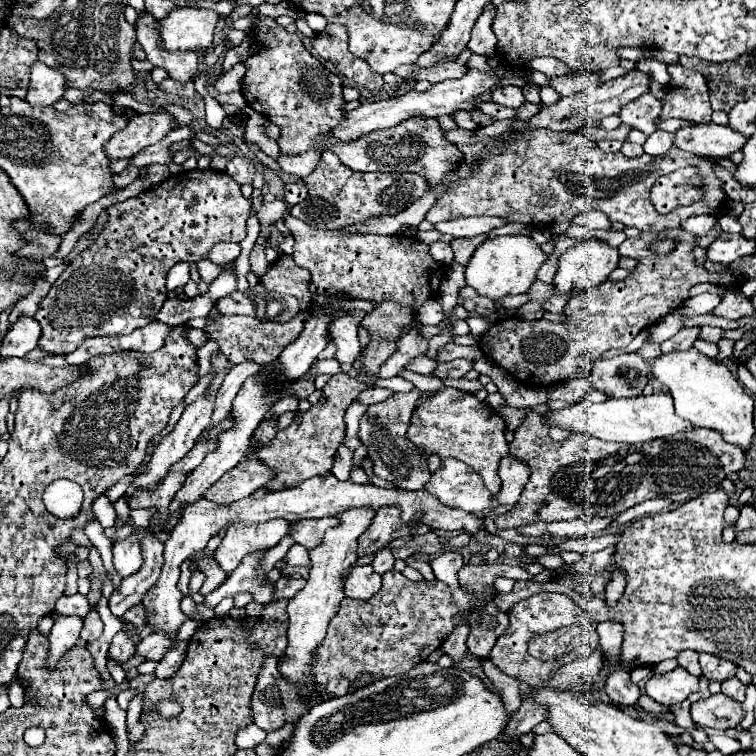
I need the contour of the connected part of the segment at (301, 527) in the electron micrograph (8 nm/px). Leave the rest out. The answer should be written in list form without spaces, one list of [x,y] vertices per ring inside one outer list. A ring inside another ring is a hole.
[[[319,518],[319,520],[297,520],[289,526],[289,536],[295,544],[301,544],[307,552],[323,542],[325,530],[339,524],[339,518]]]

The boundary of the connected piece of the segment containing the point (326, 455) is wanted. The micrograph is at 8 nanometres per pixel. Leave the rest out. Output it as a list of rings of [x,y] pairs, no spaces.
[[[347,374],[331,376],[329,382],[321,390],[325,402],[311,404],[311,408],[307,412],[297,412],[295,422],[291,422],[291,426],[287,426],[287,428],[279,430],[277,438],[271,440],[271,444],[259,452],[259,458],[263,458],[263,462],[269,464],[269,468],[277,472],[275,480],[271,484],[267,484],[265,488],[275,492],[275,490],[297,486],[299,482],[303,482],[311,476],[329,472],[333,468],[333,456],[337,452],[337,446],[341,444],[341,440],[345,436],[343,414],[345,414],[347,406],[367,388],[375,388],[375,384],[361,382]]]

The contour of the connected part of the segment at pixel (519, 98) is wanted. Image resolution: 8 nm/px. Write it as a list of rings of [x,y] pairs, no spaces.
[[[503,86],[493,92],[493,102],[507,108],[519,108],[525,102],[525,96],[519,86]]]

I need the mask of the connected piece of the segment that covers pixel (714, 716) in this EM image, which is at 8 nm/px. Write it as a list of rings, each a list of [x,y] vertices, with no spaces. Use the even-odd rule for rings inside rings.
[[[723,692],[711,694],[707,700],[691,704],[691,718],[695,726],[711,730],[729,730],[741,724],[745,712],[739,700],[725,696]]]

